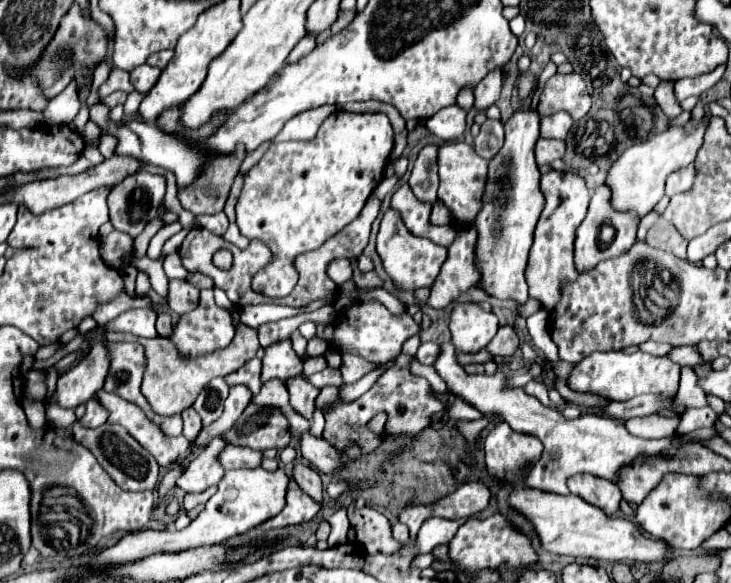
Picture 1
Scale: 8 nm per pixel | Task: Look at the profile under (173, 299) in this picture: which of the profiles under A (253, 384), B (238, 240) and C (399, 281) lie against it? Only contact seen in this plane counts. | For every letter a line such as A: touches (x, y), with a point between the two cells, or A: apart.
A: apart
B: apart
C: apart

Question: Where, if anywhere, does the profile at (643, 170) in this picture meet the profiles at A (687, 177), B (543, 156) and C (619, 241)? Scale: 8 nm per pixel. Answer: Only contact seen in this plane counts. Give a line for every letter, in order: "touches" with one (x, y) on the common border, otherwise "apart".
A: touches (671, 173)
B: apart
C: touches (616, 208)

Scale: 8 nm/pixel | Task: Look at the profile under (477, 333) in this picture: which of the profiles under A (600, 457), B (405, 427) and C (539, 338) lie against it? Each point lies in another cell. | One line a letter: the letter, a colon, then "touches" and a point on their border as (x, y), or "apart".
A: touches (454, 346)
B: apart
C: apart

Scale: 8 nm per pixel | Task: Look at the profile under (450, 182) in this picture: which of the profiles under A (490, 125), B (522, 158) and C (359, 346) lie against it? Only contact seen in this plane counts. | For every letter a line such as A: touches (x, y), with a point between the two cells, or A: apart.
A: touches (478, 154)
B: touches (483, 193)
C: apart

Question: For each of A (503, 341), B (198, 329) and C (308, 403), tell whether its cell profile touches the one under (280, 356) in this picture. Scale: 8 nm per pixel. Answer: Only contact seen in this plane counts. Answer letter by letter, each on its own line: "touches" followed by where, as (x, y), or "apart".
A: apart
B: apart
C: touches (292, 376)

